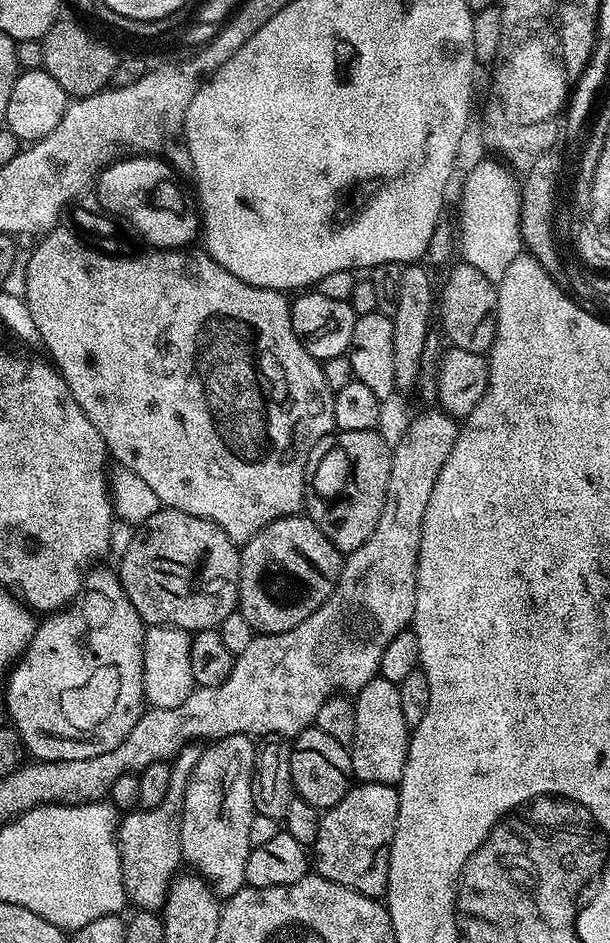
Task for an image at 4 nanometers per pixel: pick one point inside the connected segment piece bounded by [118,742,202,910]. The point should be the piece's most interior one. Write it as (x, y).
(149, 838)

